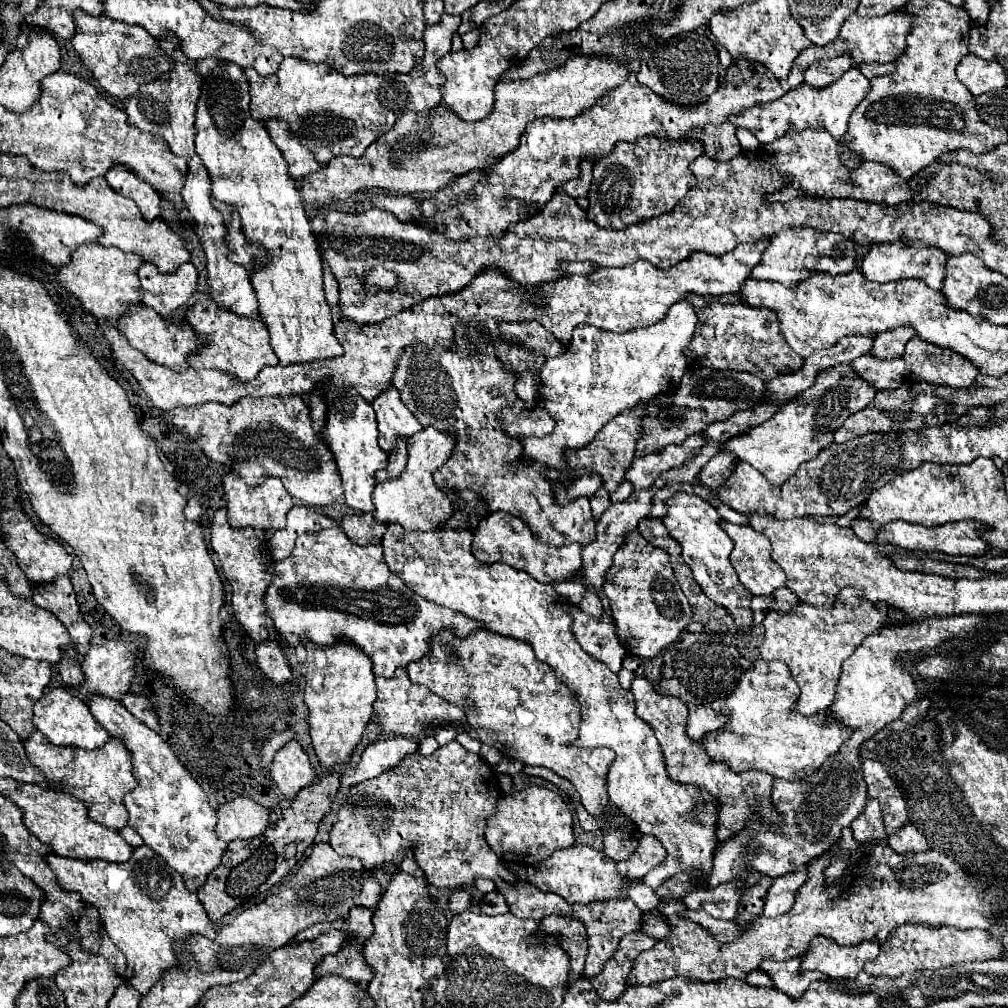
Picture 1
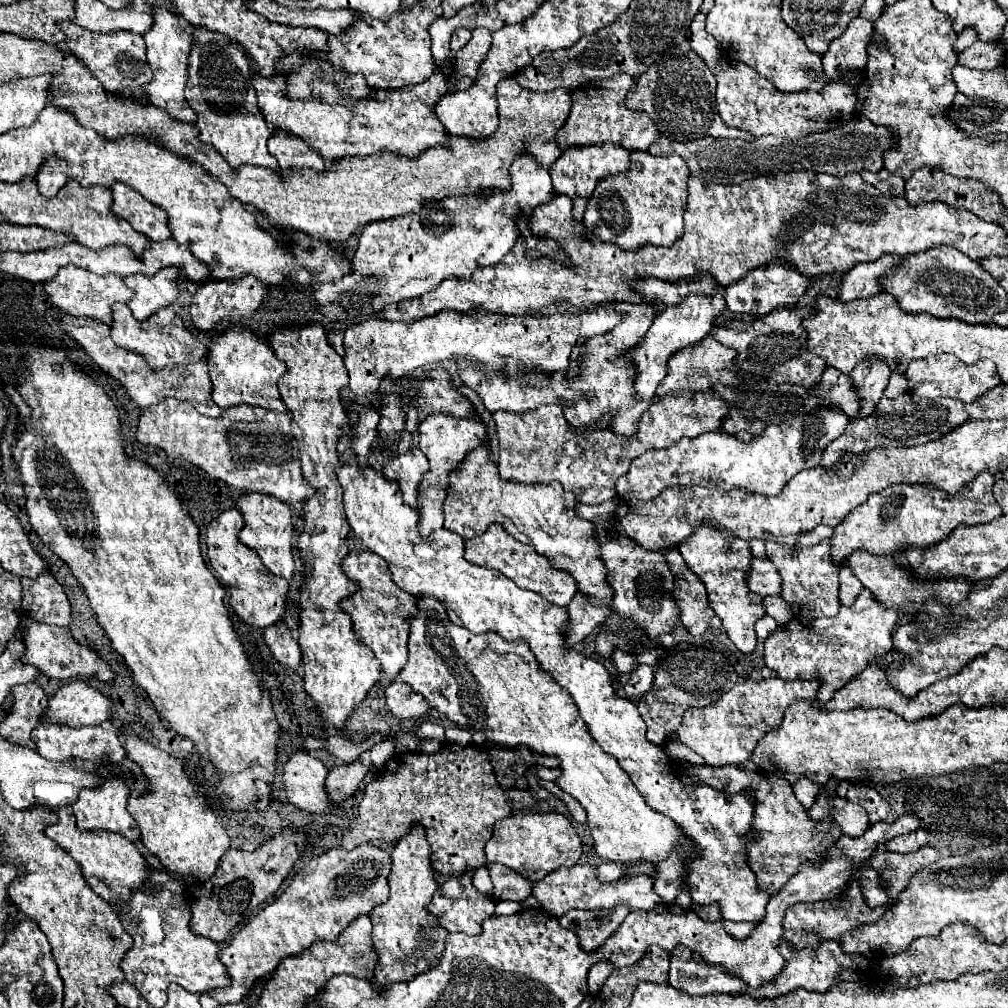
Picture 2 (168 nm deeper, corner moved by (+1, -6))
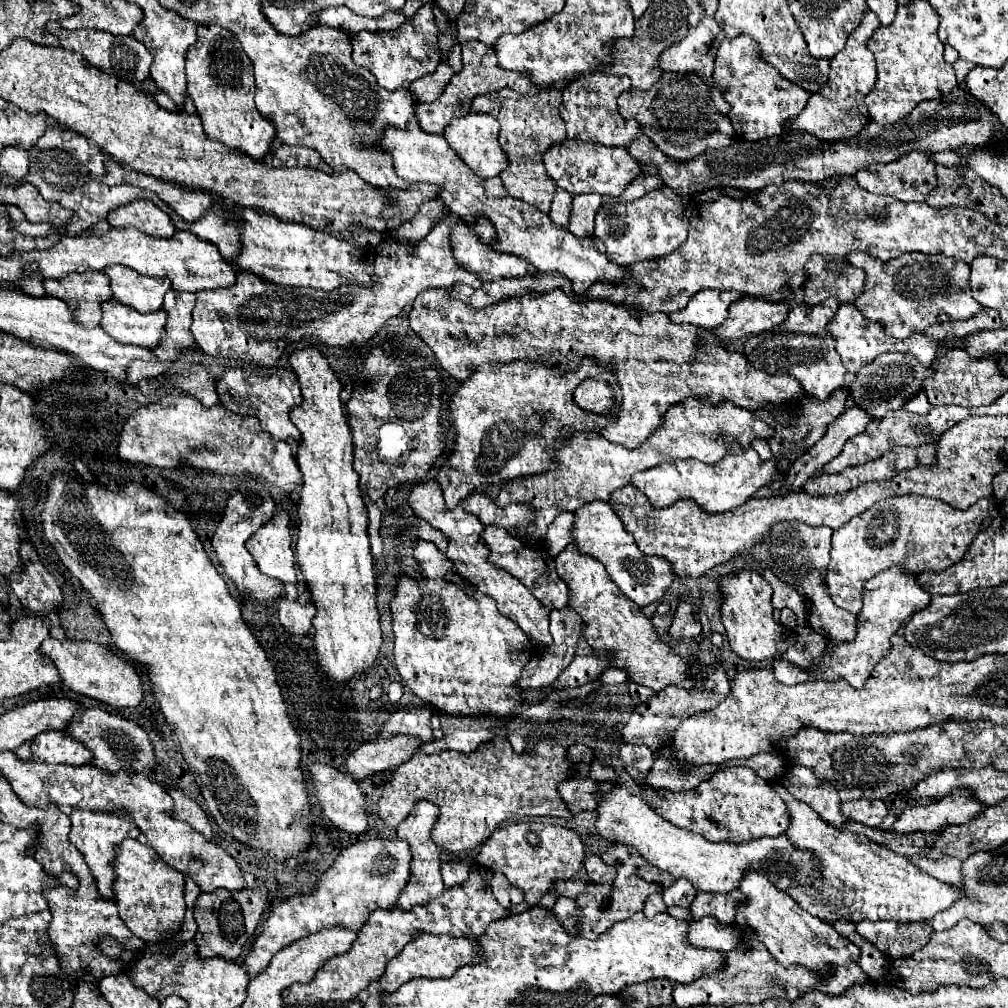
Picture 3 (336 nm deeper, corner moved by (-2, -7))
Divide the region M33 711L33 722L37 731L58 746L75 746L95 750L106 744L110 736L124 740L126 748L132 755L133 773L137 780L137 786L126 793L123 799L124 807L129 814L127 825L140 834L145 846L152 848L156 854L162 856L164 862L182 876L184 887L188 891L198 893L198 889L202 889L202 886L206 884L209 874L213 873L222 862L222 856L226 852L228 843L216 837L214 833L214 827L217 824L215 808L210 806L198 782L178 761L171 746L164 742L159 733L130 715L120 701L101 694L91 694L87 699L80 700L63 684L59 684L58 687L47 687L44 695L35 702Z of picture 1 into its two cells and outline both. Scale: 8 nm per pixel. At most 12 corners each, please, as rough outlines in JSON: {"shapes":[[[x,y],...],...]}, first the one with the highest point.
{"shapes":[[[63,684],[35,702],[37,731],[58,746],[110,739]],[[84,701],[131,752],[127,825],[198,893],[228,846],[215,808],[159,733]]]}

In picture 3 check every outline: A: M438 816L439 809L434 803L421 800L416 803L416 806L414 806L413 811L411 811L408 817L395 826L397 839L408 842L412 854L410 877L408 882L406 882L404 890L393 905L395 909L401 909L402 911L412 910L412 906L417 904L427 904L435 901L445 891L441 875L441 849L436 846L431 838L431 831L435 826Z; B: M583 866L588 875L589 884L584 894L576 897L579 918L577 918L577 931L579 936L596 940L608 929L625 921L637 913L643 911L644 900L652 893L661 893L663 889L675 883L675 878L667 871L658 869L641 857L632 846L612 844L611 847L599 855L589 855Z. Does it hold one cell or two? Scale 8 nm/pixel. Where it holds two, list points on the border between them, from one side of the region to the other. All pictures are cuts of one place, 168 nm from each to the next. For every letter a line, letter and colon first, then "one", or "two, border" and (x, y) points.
A: one
B: two, border (600, 857), (615, 869), (615, 877), (609, 884), (589, 882)

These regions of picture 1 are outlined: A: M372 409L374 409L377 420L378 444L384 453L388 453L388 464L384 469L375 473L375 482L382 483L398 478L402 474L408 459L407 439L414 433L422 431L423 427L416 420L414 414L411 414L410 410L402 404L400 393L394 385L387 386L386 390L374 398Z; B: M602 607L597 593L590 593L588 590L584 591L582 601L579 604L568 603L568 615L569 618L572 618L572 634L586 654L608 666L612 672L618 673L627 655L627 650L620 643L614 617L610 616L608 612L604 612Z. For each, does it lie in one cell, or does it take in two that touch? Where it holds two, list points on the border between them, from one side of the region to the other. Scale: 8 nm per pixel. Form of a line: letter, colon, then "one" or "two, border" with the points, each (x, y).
A: two, border (406, 439), (403, 436), (398, 436), (388, 453)
B: two, border (579, 604), (584, 611), (593, 616), (598, 616), (602, 610)

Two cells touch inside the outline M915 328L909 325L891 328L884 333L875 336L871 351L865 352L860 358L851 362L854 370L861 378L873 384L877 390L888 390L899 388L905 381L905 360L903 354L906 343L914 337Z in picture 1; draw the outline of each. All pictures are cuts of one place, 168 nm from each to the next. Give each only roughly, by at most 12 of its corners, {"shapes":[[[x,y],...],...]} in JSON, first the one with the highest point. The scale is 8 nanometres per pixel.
{"shapes":[[[909,325],[875,336],[871,351],[891,359],[904,354],[914,337]],[[868,351],[851,365],[878,391],[906,380],[903,356],[883,359]]]}

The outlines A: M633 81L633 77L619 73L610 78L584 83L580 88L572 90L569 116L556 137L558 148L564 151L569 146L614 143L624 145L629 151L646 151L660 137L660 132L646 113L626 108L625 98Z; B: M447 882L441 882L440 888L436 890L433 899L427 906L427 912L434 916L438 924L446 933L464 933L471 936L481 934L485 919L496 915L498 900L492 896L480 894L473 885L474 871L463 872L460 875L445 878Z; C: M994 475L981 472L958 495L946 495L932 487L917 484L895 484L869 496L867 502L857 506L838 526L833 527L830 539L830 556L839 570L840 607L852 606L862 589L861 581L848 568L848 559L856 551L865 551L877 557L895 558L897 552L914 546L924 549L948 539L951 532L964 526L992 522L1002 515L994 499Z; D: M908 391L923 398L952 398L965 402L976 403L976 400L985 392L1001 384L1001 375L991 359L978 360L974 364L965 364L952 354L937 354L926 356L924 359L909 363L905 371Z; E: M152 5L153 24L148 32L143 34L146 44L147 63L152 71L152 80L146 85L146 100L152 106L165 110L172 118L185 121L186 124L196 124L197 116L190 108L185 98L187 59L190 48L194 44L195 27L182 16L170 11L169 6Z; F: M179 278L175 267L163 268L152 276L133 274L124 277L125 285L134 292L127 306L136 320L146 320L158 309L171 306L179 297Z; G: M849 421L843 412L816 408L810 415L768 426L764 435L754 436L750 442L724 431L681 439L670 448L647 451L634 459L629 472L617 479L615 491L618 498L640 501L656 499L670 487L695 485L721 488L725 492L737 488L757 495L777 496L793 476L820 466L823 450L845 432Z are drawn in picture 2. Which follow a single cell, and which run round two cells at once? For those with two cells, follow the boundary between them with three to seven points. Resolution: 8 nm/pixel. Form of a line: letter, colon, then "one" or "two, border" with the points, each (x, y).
A: one
B: one
C: one
D: one
E: one
F: one
G: one

